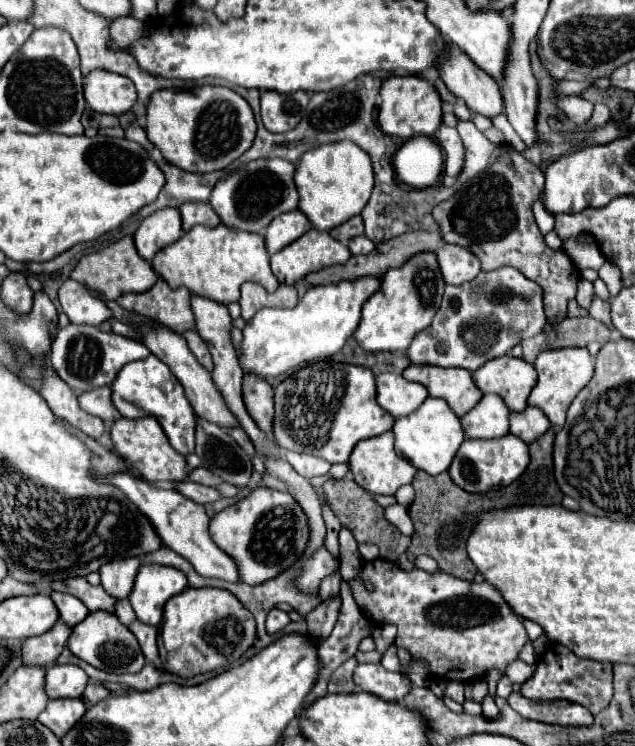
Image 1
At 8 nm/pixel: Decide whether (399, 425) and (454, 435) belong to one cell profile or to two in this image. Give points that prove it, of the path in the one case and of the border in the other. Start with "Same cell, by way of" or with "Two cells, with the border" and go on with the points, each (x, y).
Same cell, by way of (427, 423)

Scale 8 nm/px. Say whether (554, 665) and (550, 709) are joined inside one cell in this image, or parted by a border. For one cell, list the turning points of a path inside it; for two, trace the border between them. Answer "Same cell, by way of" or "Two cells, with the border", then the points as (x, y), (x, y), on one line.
Two cells, with the border (522, 692), (526, 698), (534, 700), (569, 700), (570, 702), (577, 702), (588, 708), (594, 716)

